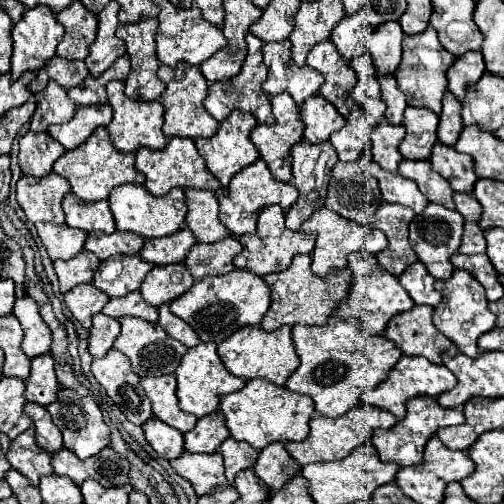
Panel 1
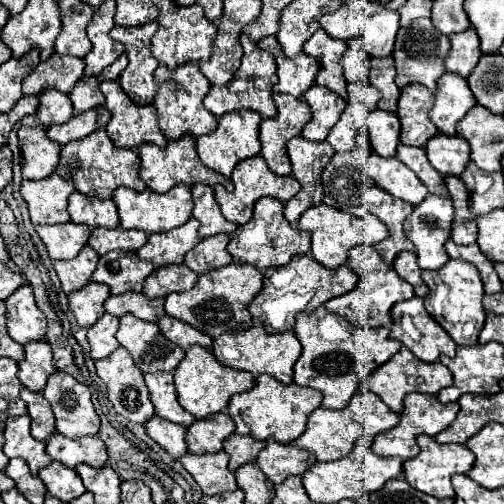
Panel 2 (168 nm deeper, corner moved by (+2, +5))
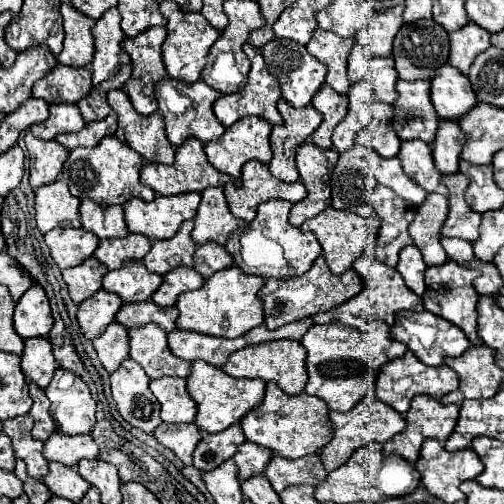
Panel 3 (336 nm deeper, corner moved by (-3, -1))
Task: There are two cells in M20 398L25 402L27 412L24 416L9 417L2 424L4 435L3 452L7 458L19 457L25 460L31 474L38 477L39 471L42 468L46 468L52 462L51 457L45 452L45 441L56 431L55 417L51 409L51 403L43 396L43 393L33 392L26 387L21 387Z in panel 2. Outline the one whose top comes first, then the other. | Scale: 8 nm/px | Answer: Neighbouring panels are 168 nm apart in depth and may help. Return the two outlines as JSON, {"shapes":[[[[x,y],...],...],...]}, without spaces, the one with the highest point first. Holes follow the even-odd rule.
{"shapes":[[[[21,387],[20,398],[25,402],[26,413],[31,419],[31,436],[40,442],[45,442],[56,431],[51,403],[43,396],[43,393],[33,392],[26,387]]],[[[24,414],[19,417],[9,417],[2,424],[4,435],[3,452],[7,458],[22,458],[29,466],[33,476],[38,477],[42,468],[46,468],[51,457],[45,452],[45,442],[40,442],[31,436],[30,416]]]]}

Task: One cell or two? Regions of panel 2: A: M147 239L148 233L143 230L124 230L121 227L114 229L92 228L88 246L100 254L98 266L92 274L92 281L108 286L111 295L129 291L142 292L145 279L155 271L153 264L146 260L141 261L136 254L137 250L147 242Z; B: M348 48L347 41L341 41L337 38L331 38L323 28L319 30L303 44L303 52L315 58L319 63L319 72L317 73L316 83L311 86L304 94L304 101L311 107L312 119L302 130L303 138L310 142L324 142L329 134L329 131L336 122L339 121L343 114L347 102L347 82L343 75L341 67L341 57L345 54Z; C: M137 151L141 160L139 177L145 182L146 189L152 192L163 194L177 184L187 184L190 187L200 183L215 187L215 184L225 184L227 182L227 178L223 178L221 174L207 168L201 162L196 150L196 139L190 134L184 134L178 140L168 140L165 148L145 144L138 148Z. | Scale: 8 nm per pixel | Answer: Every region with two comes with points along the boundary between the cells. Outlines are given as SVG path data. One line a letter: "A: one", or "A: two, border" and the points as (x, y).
A: two, border (135, 252), (110, 249), (100, 256)
B: two, border (315, 83), (323, 85), (345, 99)
C: one

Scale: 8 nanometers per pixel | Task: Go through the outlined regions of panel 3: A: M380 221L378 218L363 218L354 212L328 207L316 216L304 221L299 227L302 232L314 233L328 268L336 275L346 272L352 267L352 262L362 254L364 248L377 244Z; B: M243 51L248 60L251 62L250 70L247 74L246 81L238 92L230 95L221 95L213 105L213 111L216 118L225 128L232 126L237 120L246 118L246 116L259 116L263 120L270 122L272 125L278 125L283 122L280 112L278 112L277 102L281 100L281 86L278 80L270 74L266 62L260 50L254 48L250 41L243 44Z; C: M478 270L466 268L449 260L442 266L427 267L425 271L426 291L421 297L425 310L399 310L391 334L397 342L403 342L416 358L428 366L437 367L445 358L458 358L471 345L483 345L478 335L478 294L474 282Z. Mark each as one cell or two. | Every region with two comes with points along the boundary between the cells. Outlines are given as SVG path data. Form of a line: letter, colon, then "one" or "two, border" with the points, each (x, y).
A: one
B: one
C: two, border (425, 310), (431, 311), (453, 323), (471, 344)

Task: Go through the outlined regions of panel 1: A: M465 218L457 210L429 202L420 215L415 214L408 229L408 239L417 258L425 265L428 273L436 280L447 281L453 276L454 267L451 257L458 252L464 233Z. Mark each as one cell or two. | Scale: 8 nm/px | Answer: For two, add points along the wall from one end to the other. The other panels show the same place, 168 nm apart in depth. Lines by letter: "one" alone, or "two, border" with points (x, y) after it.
A: one

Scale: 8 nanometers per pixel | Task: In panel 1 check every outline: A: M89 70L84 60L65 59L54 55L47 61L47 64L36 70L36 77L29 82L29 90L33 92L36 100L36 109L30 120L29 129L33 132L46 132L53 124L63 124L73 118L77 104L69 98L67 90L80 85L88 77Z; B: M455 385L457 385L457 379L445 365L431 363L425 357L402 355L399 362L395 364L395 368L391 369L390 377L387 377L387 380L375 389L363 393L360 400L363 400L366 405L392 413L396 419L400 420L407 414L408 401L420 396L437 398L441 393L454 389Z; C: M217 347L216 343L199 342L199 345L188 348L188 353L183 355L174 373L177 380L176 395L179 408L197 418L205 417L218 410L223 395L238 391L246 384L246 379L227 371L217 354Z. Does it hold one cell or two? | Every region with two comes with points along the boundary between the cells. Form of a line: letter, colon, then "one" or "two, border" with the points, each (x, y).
A: two, border (66, 90), (52, 79), (41, 90), (33, 93)
B: one
C: one

